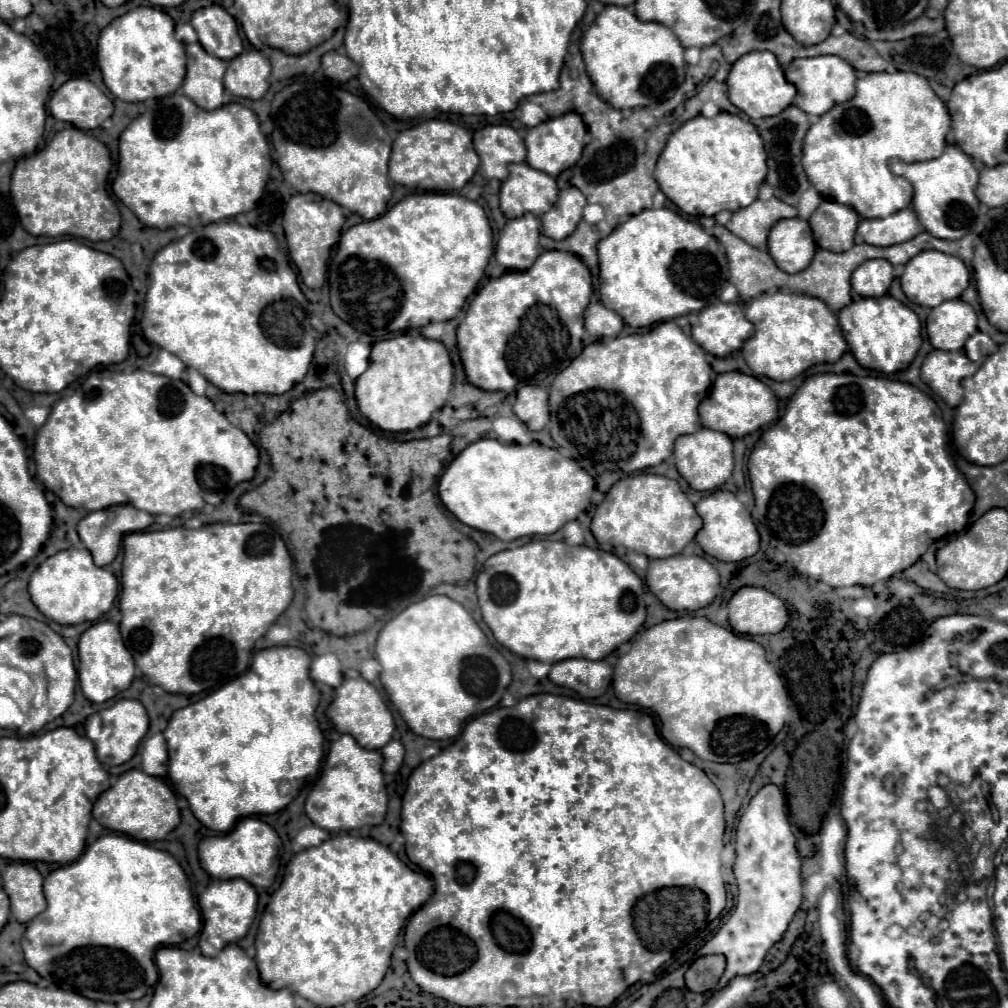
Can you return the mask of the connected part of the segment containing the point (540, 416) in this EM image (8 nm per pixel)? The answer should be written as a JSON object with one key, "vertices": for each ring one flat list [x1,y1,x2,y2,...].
{"vertices":[[524,385,518,389,518,399,514,405,518,419,526,423,530,431,542,431,550,419,548,413,548,389,538,385]]}

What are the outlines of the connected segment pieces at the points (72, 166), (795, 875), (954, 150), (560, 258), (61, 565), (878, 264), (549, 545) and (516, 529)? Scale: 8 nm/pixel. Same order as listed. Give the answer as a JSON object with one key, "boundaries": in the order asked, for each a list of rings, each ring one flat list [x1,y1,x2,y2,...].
{"boundaries":[[[76,127,56,133,54,139,42,151,20,159,14,167,10,193,24,229,28,233,36,231,36,235,46,235,46,237,70,235,90,241,112,239,120,229,120,211,108,193,110,169,112,169,110,151,102,141,98,141,92,135,86,135]],[[776,785,762,787,750,799,736,829,736,855,734,876,738,883,738,905,722,929,698,951,698,957,722,954,726,958,726,968,716,990,722,989,732,977,752,975,762,967,768,949,782,939,802,901,796,839,786,815,784,793]],[[948,145,946,151,930,161,918,161,918,163,902,163,898,159,892,161,892,171,906,177,914,187,914,199,912,207,922,223,922,227,936,235,938,239,960,239,970,231,970,225,976,219,978,213,978,199,976,199,976,187,978,187,978,171,968,155,960,151,956,145]],[[544,251,536,263,528,269,528,271,510,271,504,273,498,279,490,279,472,299,472,303,468,305,466,317,464,321,458,325,458,351,462,357,462,364,467,380,484,389,484,391,504,391,510,393,514,391,518,385,528,383,528,381,550,381,554,375,558,375,564,367,568,367,568,363,572,363,572,359,576,359,576,355,580,355,582,351,582,335,584,335,584,309,590,303,590,295,592,295,592,275,590,269,572,253,562,253,562,251]],[[66,549,48,557,30,577,28,591,32,603,40,609,42,615,60,623,76,625,84,621,96,621,108,613,118,597,118,579,112,571,96,567,90,551,86,549]],[[886,259,864,261,852,273,852,289,862,297,882,297,894,279,894,267]],[[538,539,538,541,530,541,522,547,516,549,508,549,508,551,500,551,496,555,492,555,482,571,476,577,476,595,478,595,478,603,482,609,482,617,484,623,492,629,494,637,498,643,502,643,506,649,510,649,512,653,524,657,524,659,536,659,542,663,558,663,560,659,570,659,570,657,586,657,586,659,604,659,608,653,612,653,618,645,630,641,636,631,642,627,644,619,646,619,646,605,644,605,644,585,642,579,622,561,618,559,614,553,602,551,602,549,590,549,586,545,578,545,578,547,570,547,564,541,550,541,550,539]],[[480,439,470,443,444,471,438,483,438,495,446,509,466,523,484,533,492,533,502,541,512,541,524,535,552,535,564,523,576,519,590,507,596,481,574,459,562,457,556,449,540,443,518,445,500,443,496,439]]]}

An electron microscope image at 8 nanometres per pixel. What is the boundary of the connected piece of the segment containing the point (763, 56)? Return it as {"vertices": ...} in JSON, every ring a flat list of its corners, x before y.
{"vertices":[[752,51,752,53,742,55,732,65,726,83,728,83,730,101,740,111,744,111,750,119,778,115,780,111,784,111,784,107,792,105,796,97,796,87,792,87,792,83,786,81,780,63,776,61,776,57,770,51]]}

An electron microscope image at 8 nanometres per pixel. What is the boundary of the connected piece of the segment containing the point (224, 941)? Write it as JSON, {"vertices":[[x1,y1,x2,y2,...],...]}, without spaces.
{"vertices":[[228,879,228,881,212,881,198,897,198,905,204,917,204,929,200,933,198,947,206,957,218,955,228,943,240,941,256,916,258,895,256,889,244,879]]}

